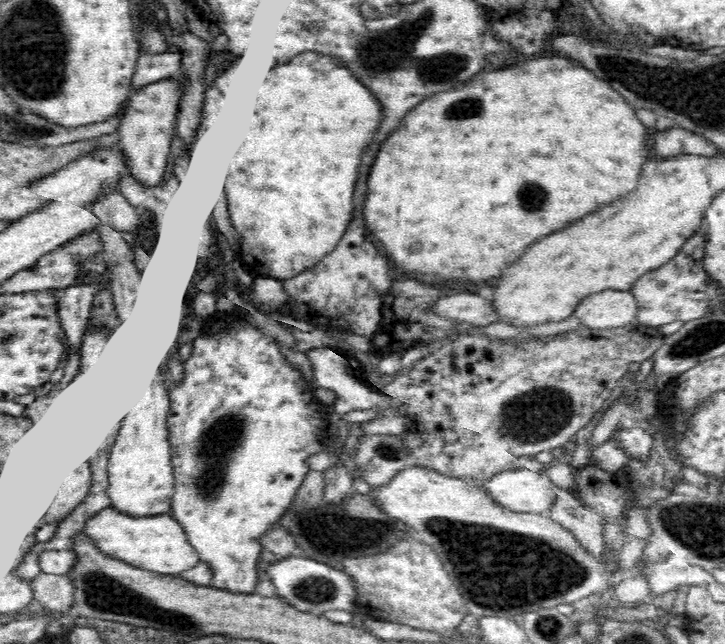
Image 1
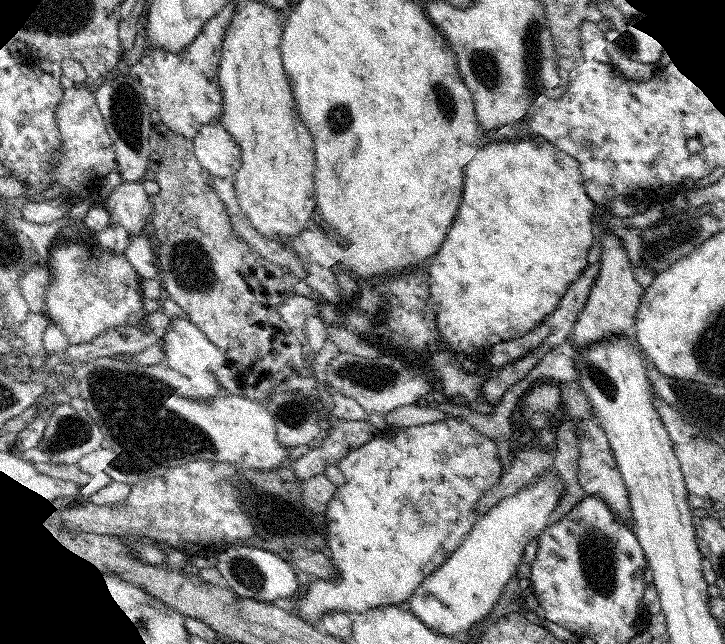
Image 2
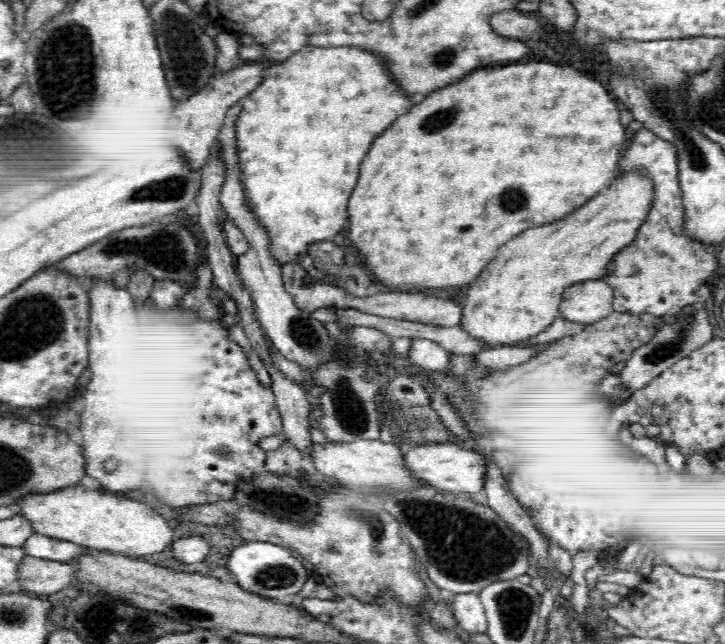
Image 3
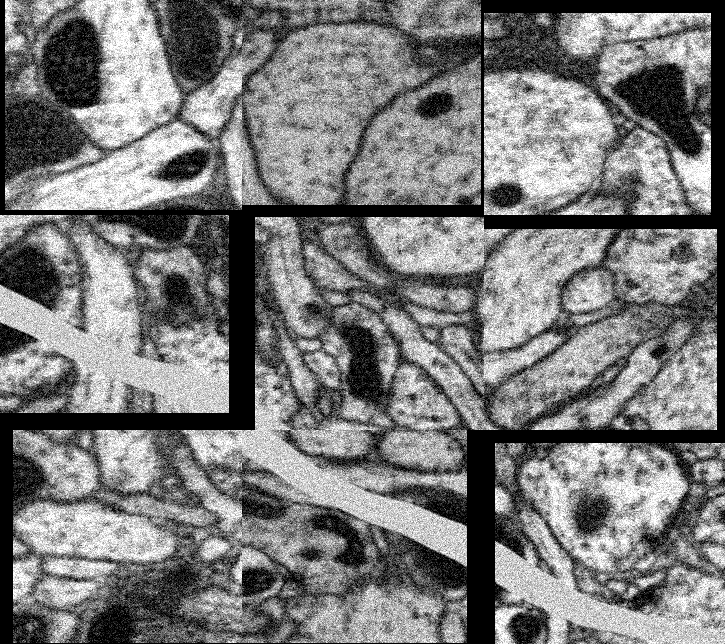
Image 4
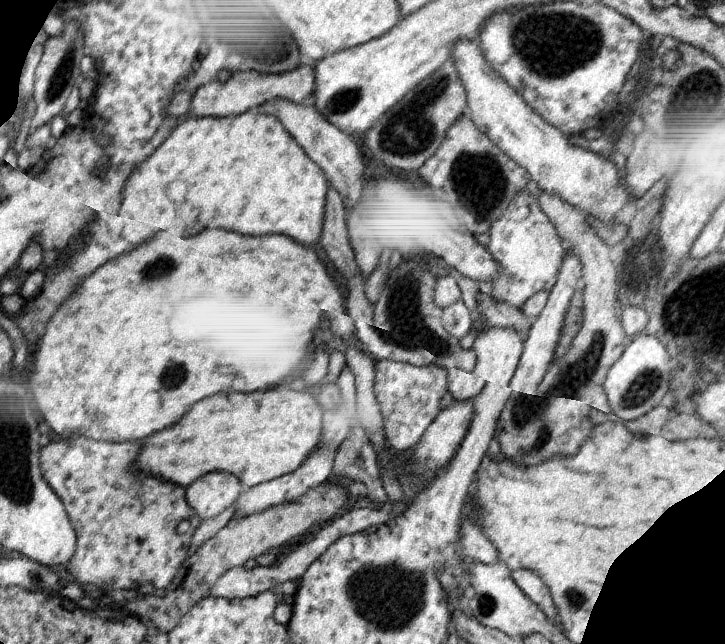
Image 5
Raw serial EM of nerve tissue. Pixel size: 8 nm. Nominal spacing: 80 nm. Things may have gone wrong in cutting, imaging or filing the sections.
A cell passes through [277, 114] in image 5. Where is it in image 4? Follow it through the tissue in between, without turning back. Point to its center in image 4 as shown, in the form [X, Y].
[303, 309]

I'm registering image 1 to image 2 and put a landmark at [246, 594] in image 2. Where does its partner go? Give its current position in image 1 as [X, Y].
[296, 607]

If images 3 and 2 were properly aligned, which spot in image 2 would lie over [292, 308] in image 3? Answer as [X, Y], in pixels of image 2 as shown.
[415, 365]

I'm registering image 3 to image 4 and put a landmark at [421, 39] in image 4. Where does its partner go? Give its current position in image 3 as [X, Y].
[420, 58]

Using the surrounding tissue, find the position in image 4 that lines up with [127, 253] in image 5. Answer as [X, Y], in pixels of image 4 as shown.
[435, 80]

